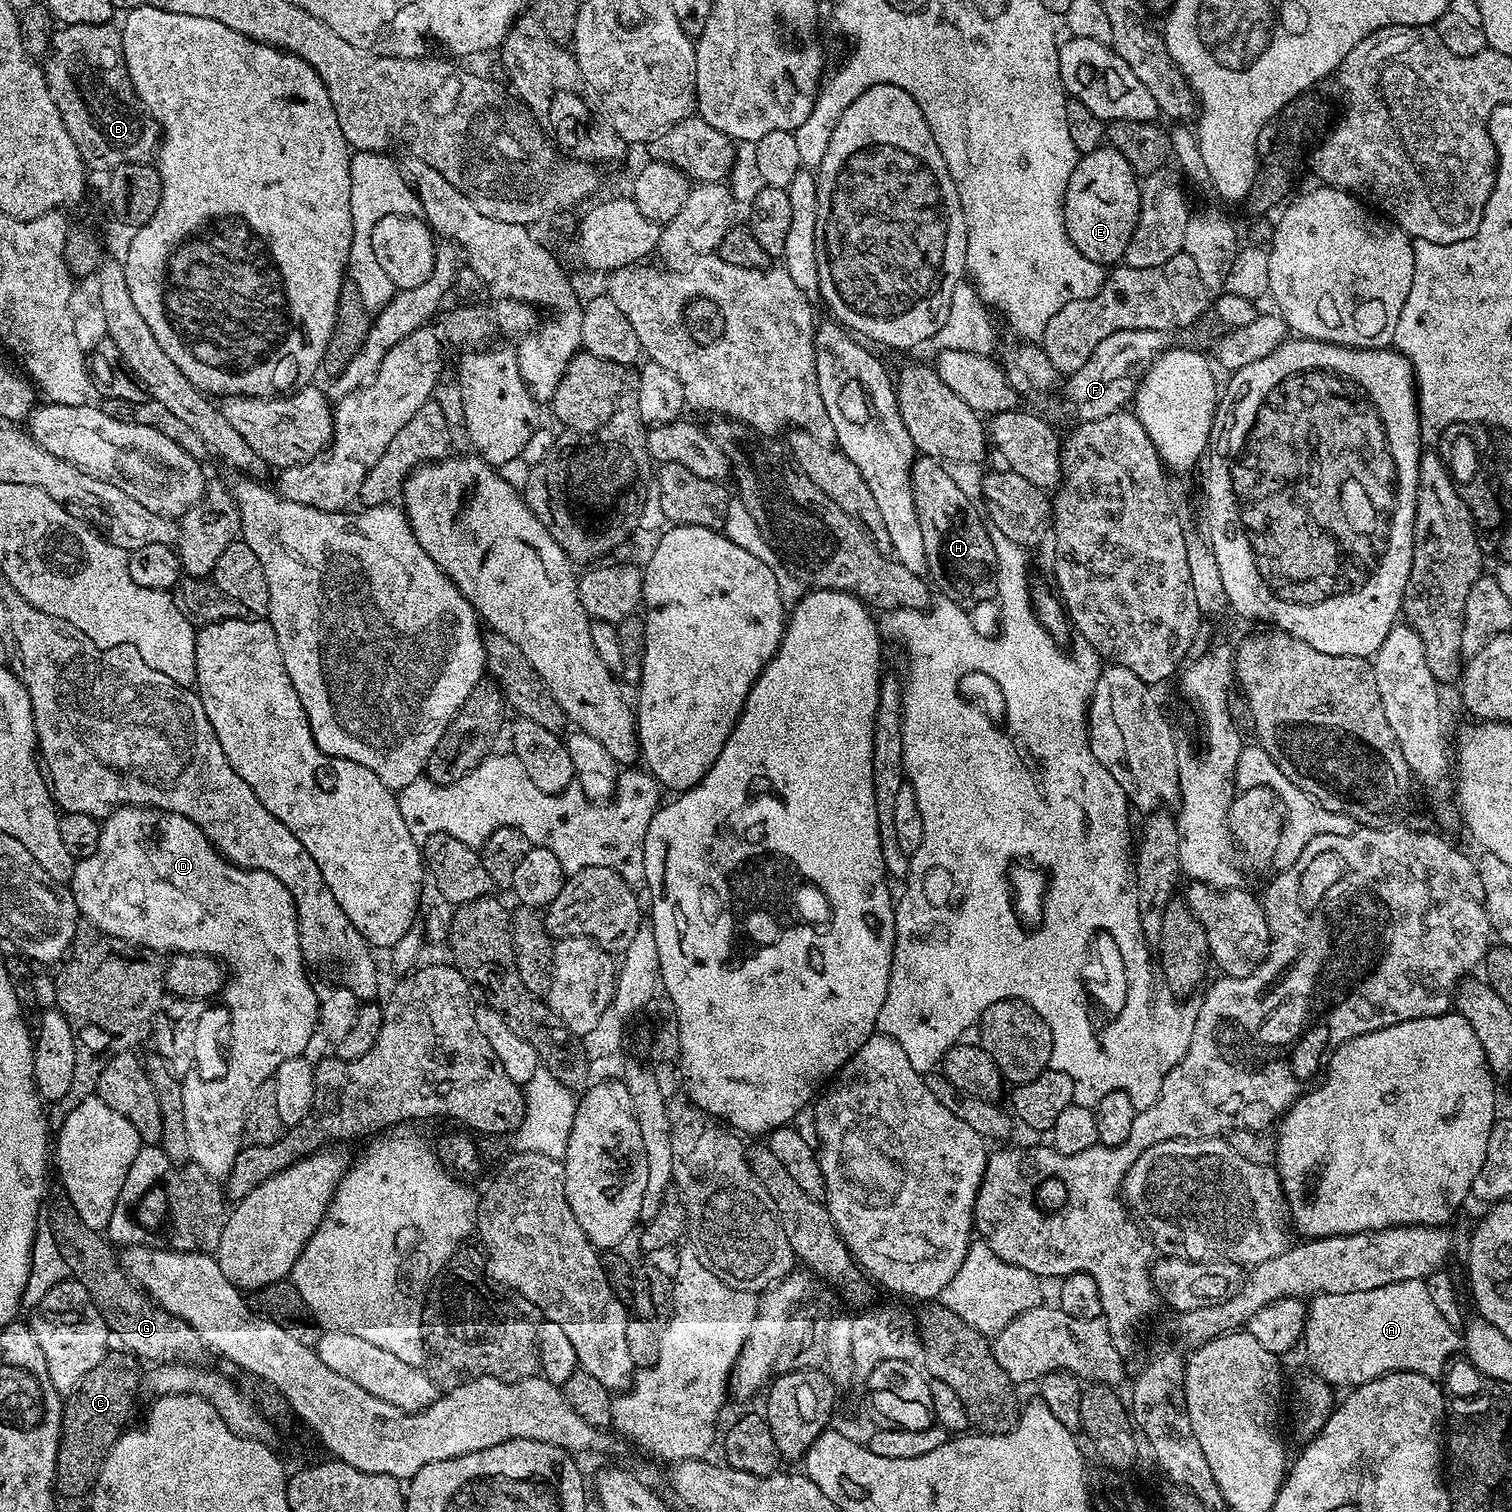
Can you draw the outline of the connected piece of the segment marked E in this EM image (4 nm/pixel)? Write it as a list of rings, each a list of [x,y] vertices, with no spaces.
[[[1110,146],[1083,153],[1070,174],[1064,195],[1064,225],[1074,246],[1090,262],[1105,266],[1121,263],[1140,213],[1140,180],[1136,171]]]

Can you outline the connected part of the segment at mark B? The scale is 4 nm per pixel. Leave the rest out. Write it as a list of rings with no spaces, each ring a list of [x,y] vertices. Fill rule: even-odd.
[[[115,23],[66,24],[57,27],[42,67],[50,98],[54,98],[54,106],[58,106],[58,114],[66,130],[70,130],[70,138],[74,138],[74,146],[78,146],[78,154],[89,169],[97,168],[107,173],[123,164],[146,164],[153,159],[162,135],[160,125],[148,113],[130,82],[122,54],[120,30]]]

